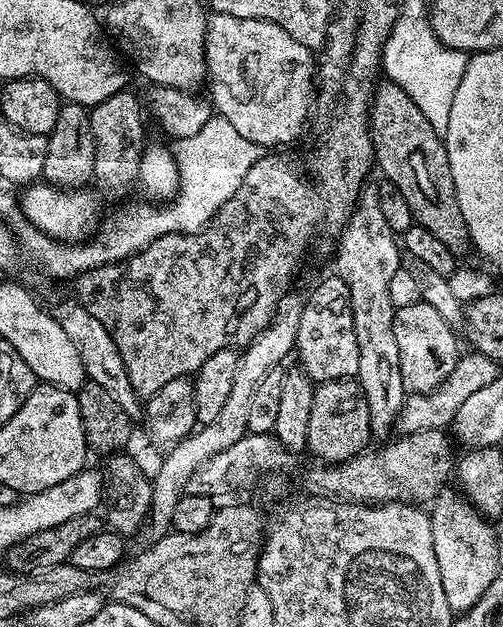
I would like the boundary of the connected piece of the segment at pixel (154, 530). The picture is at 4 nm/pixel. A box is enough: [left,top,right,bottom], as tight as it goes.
[144,302,300,542]

